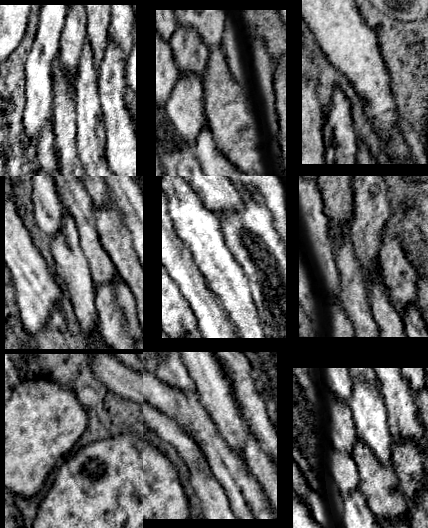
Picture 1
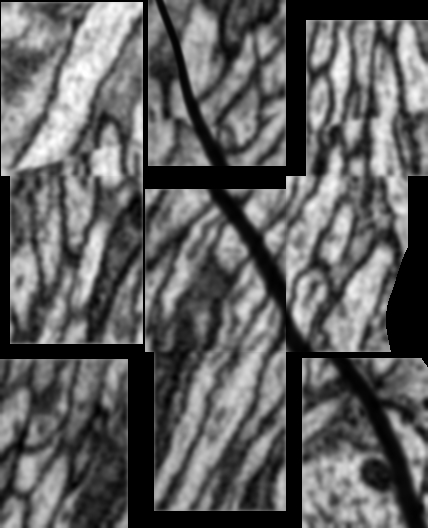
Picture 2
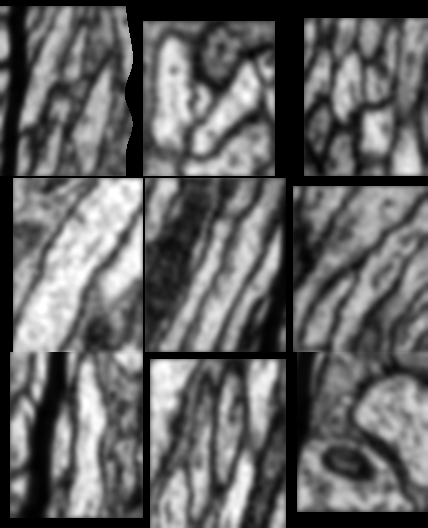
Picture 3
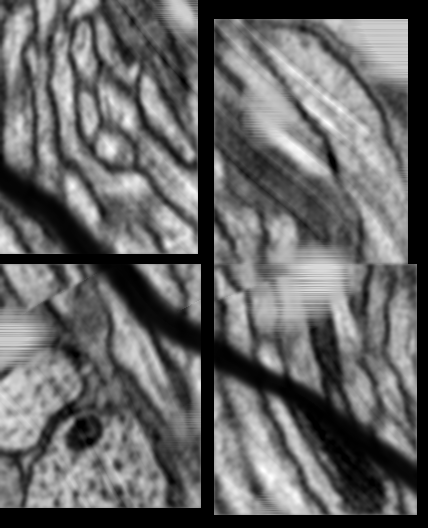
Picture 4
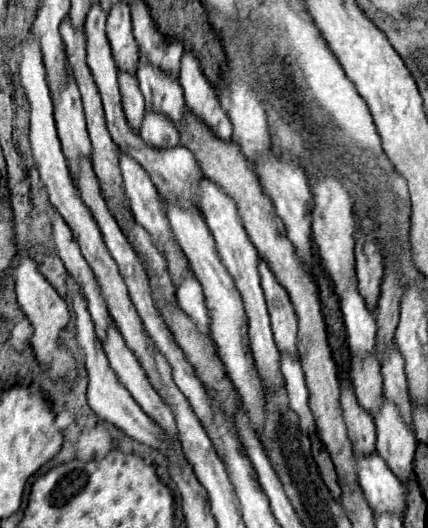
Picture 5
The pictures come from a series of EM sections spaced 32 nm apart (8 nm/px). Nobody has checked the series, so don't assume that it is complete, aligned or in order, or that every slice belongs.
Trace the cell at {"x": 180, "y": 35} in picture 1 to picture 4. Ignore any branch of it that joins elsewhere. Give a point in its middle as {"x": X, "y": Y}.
{"x": 119, "y": 108}

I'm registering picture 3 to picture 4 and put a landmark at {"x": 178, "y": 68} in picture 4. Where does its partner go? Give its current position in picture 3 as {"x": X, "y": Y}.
{"x": 197, "y": 63}

